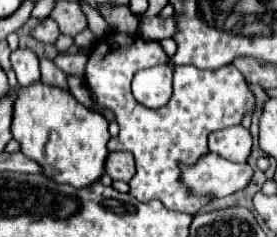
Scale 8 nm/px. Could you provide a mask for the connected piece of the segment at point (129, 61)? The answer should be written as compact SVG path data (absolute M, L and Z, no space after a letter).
M110 32L96 40L86 62L86 84L100 108L114 112L120 134L110 138L108 150L126 150L134 154L136 174L130 180L130 196L140 202L160 200L166 208L186 214L198 214L208 206L212 196L196 196L182 182L180 164L194 164L208 154L208 134L240 124L246 112L254 108L254 94L244 76L230 64L218 70L200 70L196 66L174 68L174 94L170 102L158 110L140 104L132 92L130 82L138 70L168 62L160 42L144 40L138 34Z

